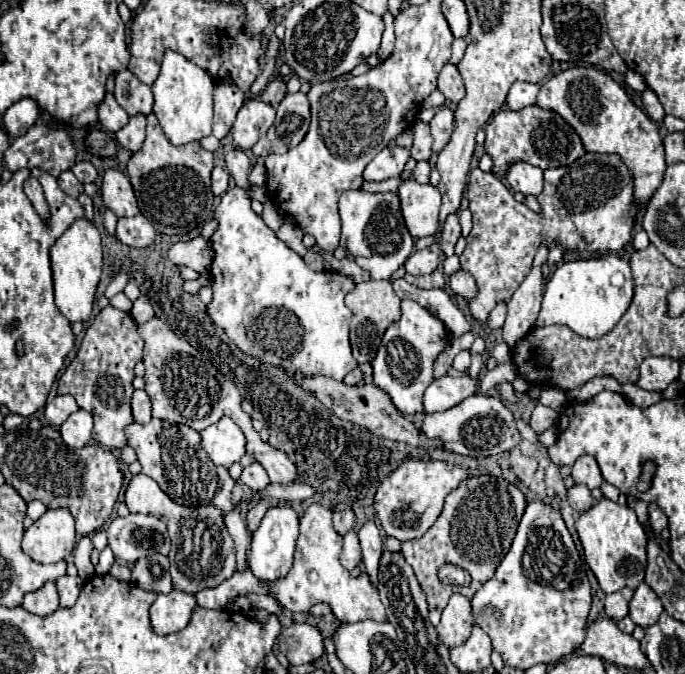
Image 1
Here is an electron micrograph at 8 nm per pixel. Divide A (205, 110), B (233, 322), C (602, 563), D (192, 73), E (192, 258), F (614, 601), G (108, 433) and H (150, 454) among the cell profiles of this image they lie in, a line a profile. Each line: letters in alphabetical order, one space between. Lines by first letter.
A D
B
C
E
F
G
H

